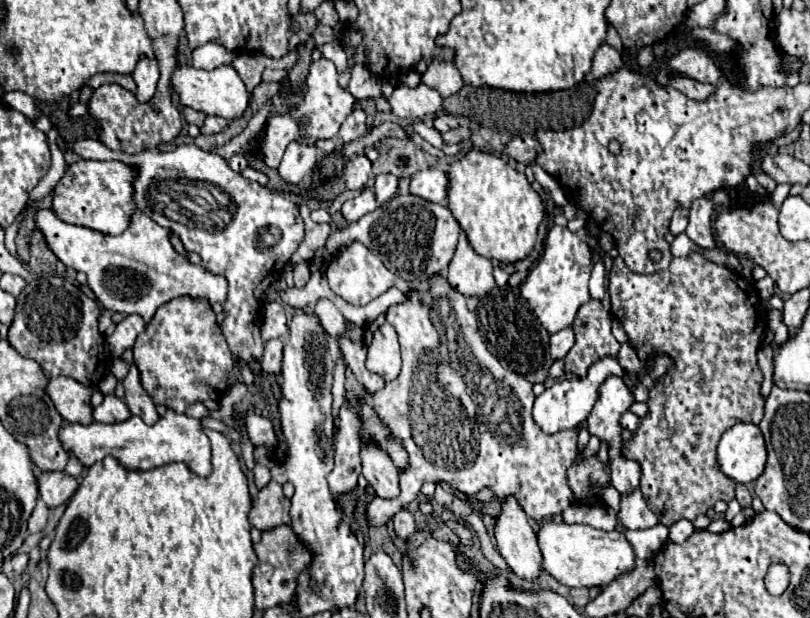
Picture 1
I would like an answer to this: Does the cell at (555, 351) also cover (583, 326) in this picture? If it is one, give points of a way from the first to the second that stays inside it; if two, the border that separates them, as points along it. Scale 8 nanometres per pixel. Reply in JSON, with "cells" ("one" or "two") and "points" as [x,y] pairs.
{"cells":"two","points":[[564,360],[564,357],[568,354],[568,351],[570,351],[570,349],[573,347],[573,344],[575,343],[574,330],[571,327]]}

